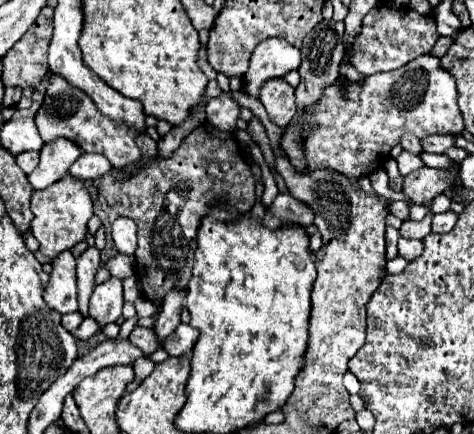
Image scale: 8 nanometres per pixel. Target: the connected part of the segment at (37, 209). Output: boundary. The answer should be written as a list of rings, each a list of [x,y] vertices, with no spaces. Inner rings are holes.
[[[66,174],[62,180],[52,184],[46,190],[38,190],[32,194],[32,234],[40,242],[40,252],[48,258],[56,258],[60,252],[70,250],[78,242],[86,240],[86,224],[92,218],[92,200],[86,190],[86,182],[72,178]]]

